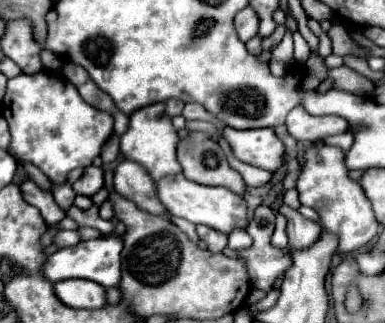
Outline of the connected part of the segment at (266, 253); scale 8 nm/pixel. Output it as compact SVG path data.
M265 205L256 208L247 227L248 233L255 233L255 241L250 249L231 250L227 246L222 253L229 257L240 257L246 261L250 283L254 289L270 291L278 275L290 267L290 257L286 251L276 249L271 243L275 228L275 213Z

